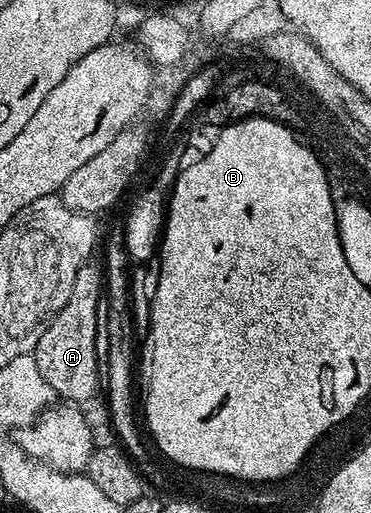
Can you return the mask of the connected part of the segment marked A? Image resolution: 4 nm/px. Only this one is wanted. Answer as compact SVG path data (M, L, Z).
M86 263L79 267L75 287L71 287L71 299L53 316L31 354L39 367L39 375L47 379L58 398L69 403L91 400L97 393L97 384L103 381L95 349L96 307L97 301L103 297L103 269L93 264Z

